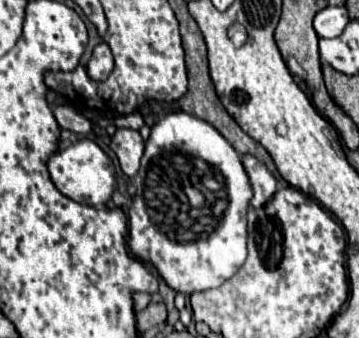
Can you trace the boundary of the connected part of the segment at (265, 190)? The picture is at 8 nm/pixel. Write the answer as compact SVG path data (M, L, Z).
M243 154L241 162L249 176L249 184L253 188L253 198L249 204L253 208L259 208L259 206L263 206L263 202L267 202L271 198L271 194L275 194L277 182L275 182L273 174L267 170L267 166L261 160L257 160L255 156Z

